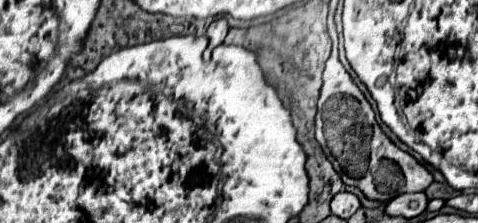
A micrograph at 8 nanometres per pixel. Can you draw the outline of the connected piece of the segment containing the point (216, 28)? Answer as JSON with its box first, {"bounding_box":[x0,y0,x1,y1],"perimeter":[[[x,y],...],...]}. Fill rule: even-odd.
{"bounding_box":[204,17,228,59],"perimeter":[[[222,17],[222,19],[216,19],[210,27],[208,27],[208,31],[206,31],[206,35],[208,35],[208,39],[210,39],[210,43],[208,43],[208,47],[206,47],[206,51],[204,51],[204,57],[208,59],[210,57],[210,53],[212,53],[212,49],[214,47],[218,47],[222,41],[224,41],[224,37],[226,37],[226,33],[228,33],[228,23],[226,23],[226,19]]]}

